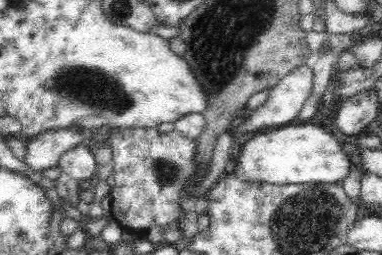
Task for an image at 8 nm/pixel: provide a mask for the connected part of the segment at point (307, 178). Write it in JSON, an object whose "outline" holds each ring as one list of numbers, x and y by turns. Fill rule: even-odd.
{"outline":[[294,122,281,129,260,132,247,140,230,169,232,175,243,182,301,186,342,183,351,165,343,147,321,126]]}

